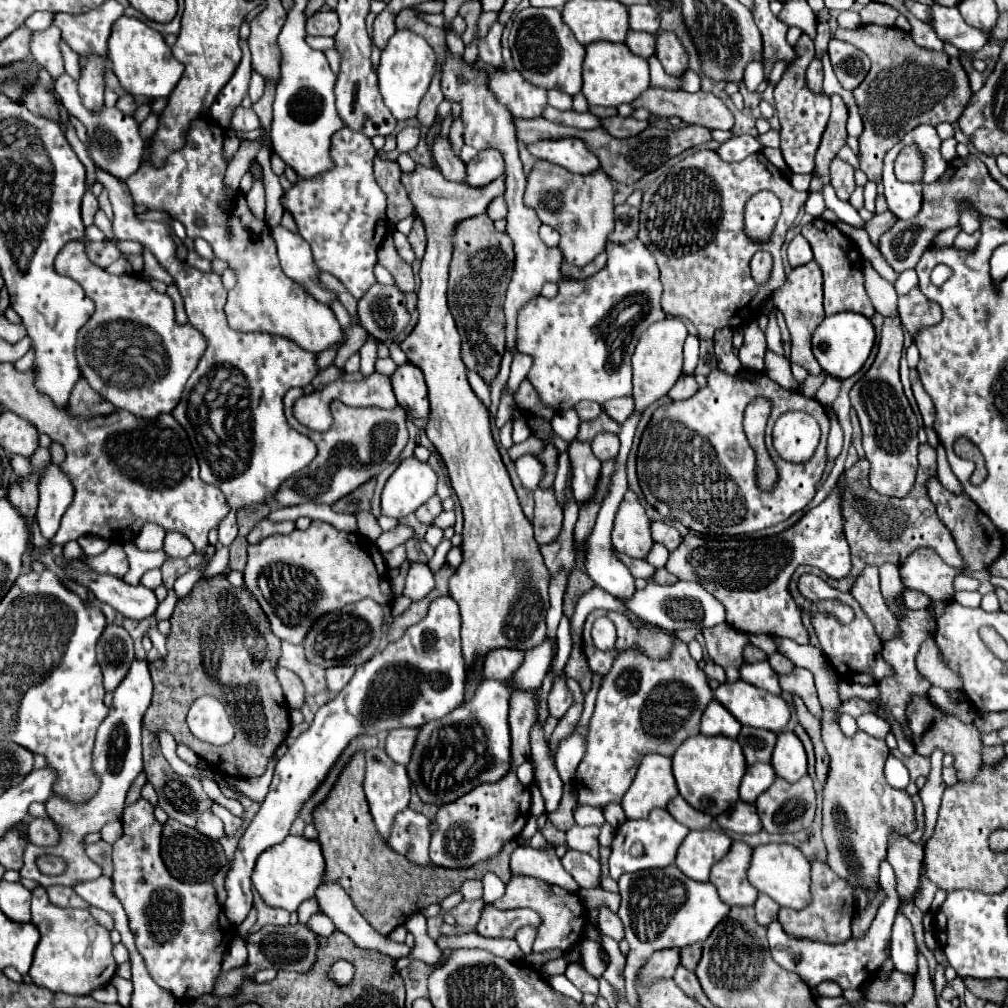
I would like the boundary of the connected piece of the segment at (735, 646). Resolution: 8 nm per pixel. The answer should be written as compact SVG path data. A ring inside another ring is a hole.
M728 623L702 629L702 635L706 639L706 649L712 661L716 661L720 667L724 667L728 681L738 679L738 669L743 663L743 650L750 641L744 633L736 631Z

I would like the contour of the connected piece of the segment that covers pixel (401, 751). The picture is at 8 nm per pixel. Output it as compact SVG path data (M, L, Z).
M394 729L386 737L386 755L400 765L408 765L418 729Z

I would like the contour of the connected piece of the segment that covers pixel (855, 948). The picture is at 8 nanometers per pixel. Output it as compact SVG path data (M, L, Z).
M888 861L880 867L880 887L886 891L886 901L876 913L876 919L872 921L870 929L862 937L852 937L846 943L822 943L822 941L810 941L810 939L796 939L784 933L782 925L778 921L772 921L768 925L768 943L770 943L770 955L772 959L782 965L782 969L790 973L798 973L802 981L806 981L808 987L816 987L822 981L836 981L842 991L846 989L860 989L866 981L872 981L876 971L882 967L882 963L888 959L890 953L890 937L892 937L892 925L896 917L898 894L896 893L896 880L894 871Z

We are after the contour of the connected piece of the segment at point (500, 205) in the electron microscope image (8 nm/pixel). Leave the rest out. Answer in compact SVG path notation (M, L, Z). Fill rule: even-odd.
M496 197L494 201L490 201L486 213L488 213L488 217L490 217L492 221L504 219L504 217L506 217L506 201L504 201L504 197Z

